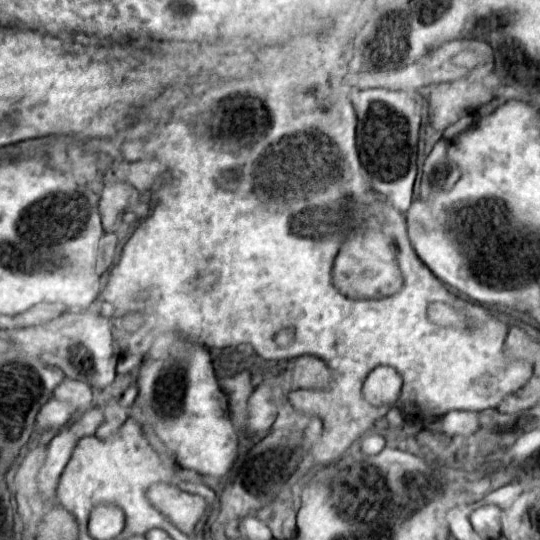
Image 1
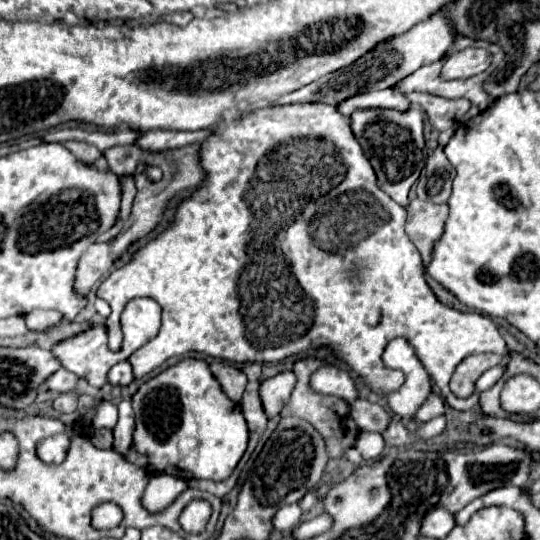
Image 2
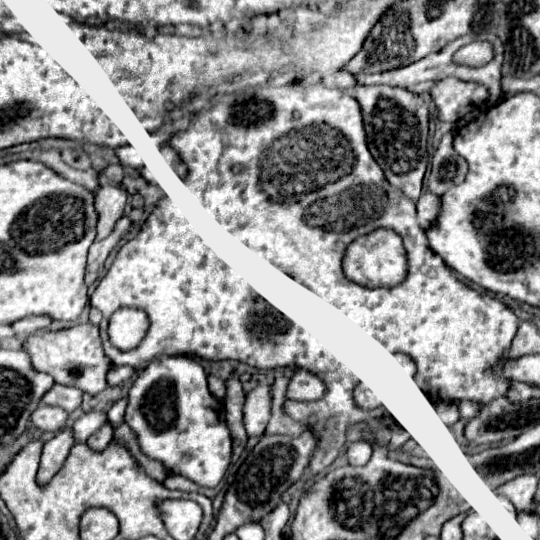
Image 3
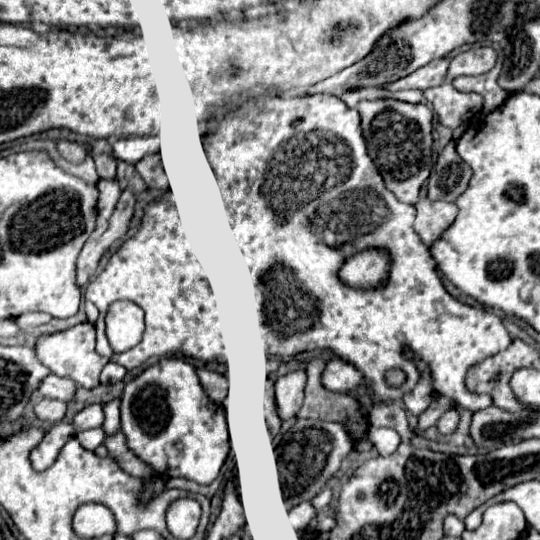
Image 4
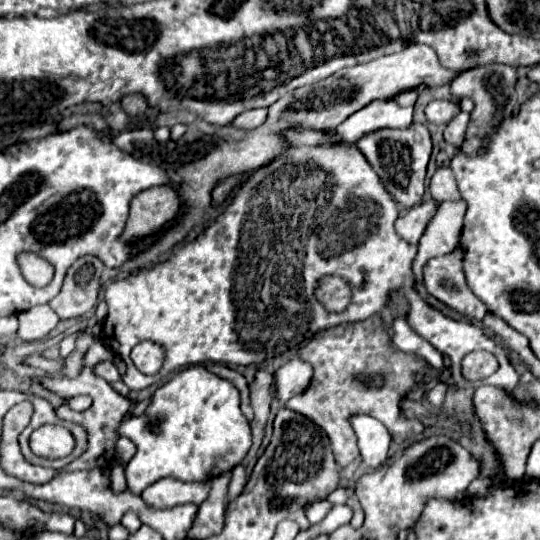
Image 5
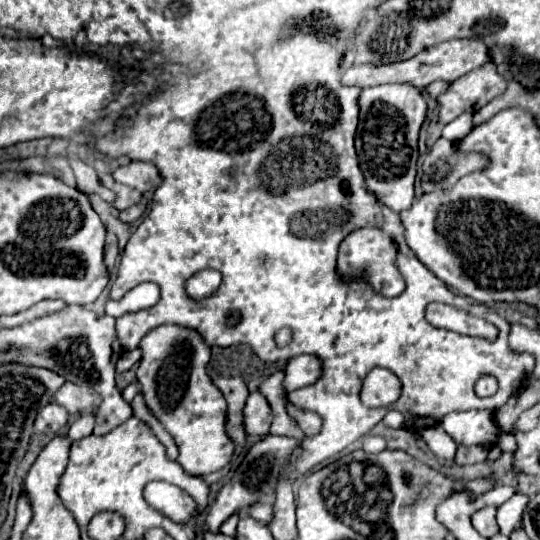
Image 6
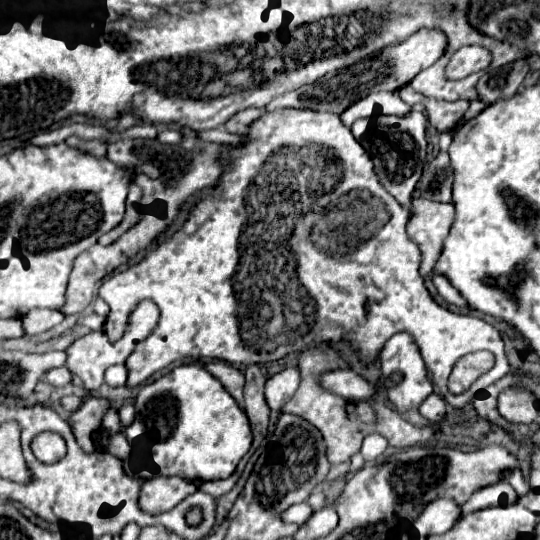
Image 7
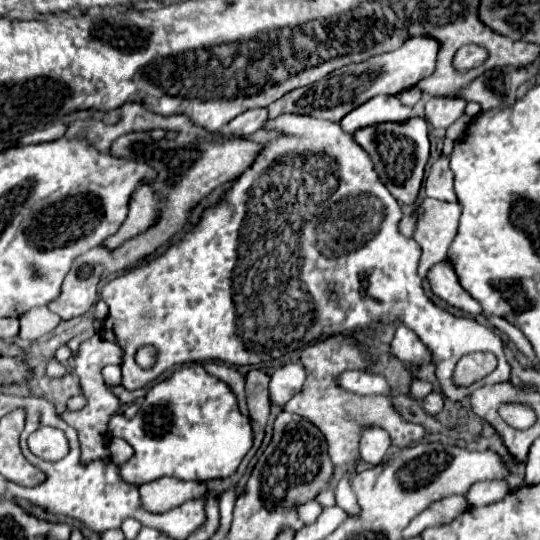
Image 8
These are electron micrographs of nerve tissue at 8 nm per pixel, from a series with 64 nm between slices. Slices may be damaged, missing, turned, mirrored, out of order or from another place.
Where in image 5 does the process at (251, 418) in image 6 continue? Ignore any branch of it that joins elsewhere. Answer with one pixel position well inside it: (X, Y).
(293, 378)

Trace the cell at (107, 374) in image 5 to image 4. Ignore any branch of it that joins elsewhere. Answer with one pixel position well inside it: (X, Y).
(113, 373)

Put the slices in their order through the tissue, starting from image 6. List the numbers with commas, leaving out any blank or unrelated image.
6, 1, 3, 4, 2, 7, 8, 5

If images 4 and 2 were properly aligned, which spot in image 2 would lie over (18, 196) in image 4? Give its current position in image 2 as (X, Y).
(26, 194)

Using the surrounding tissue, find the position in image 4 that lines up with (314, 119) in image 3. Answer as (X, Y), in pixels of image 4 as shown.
(316, 123)

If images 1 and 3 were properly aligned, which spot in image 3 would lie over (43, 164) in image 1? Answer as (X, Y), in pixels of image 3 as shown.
(38, 169)

